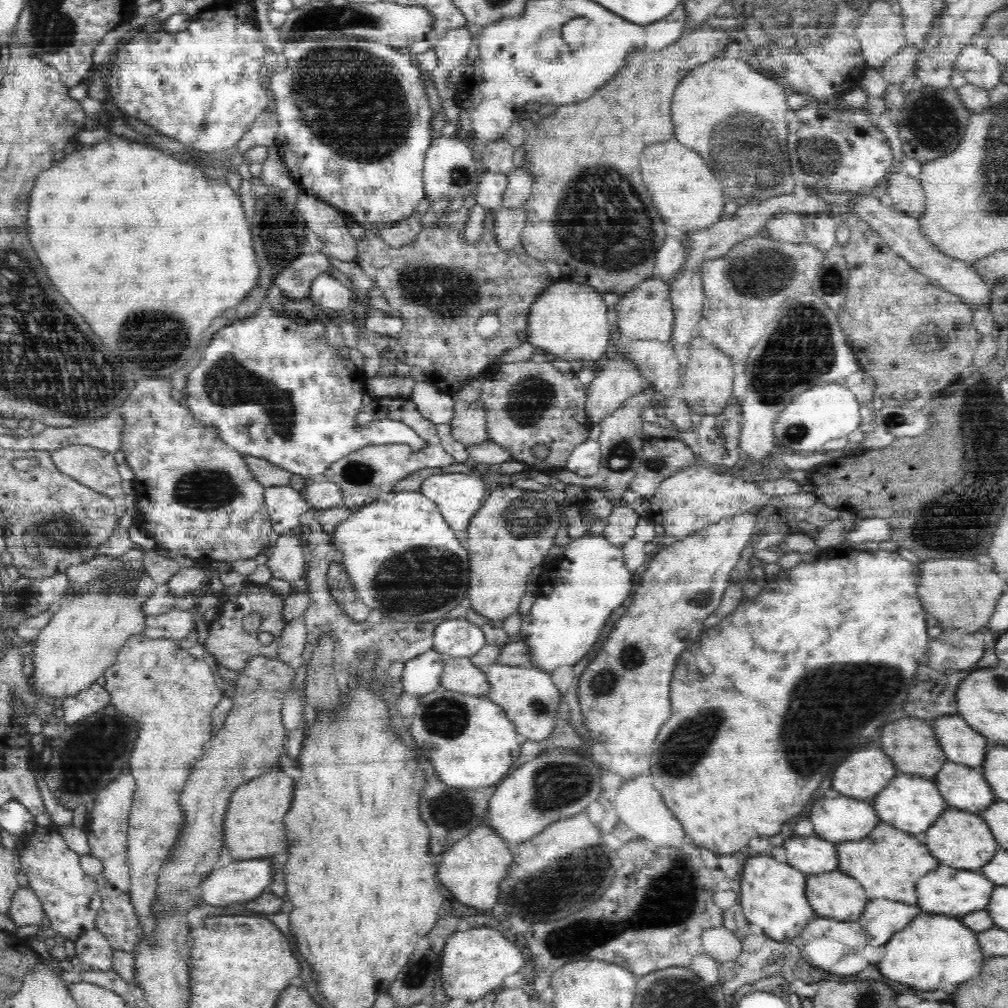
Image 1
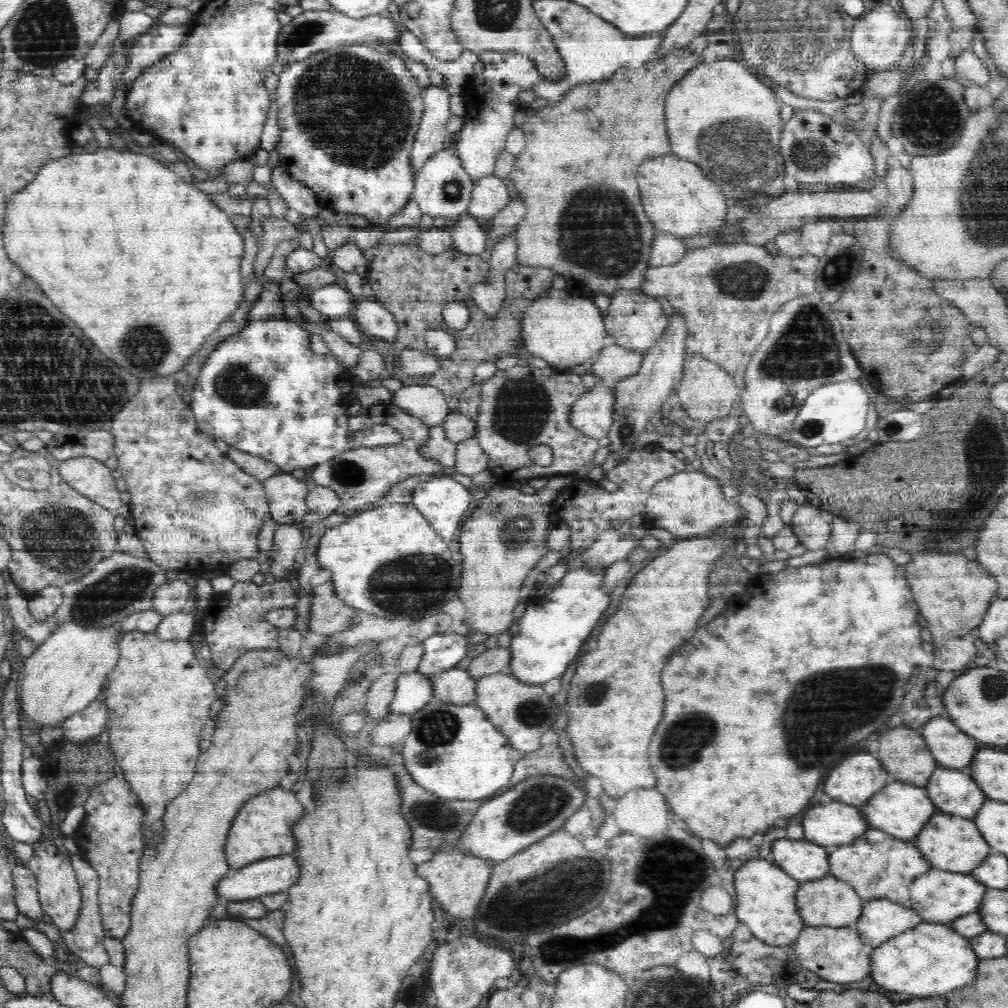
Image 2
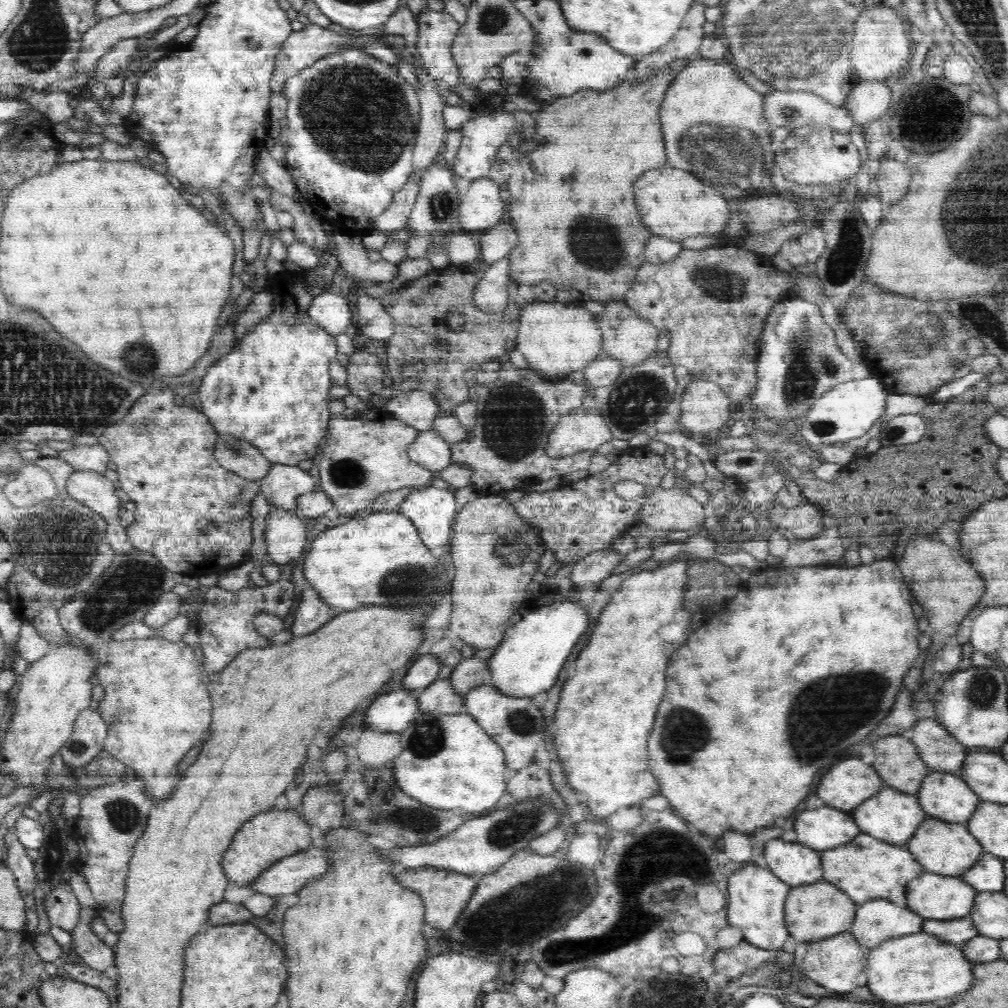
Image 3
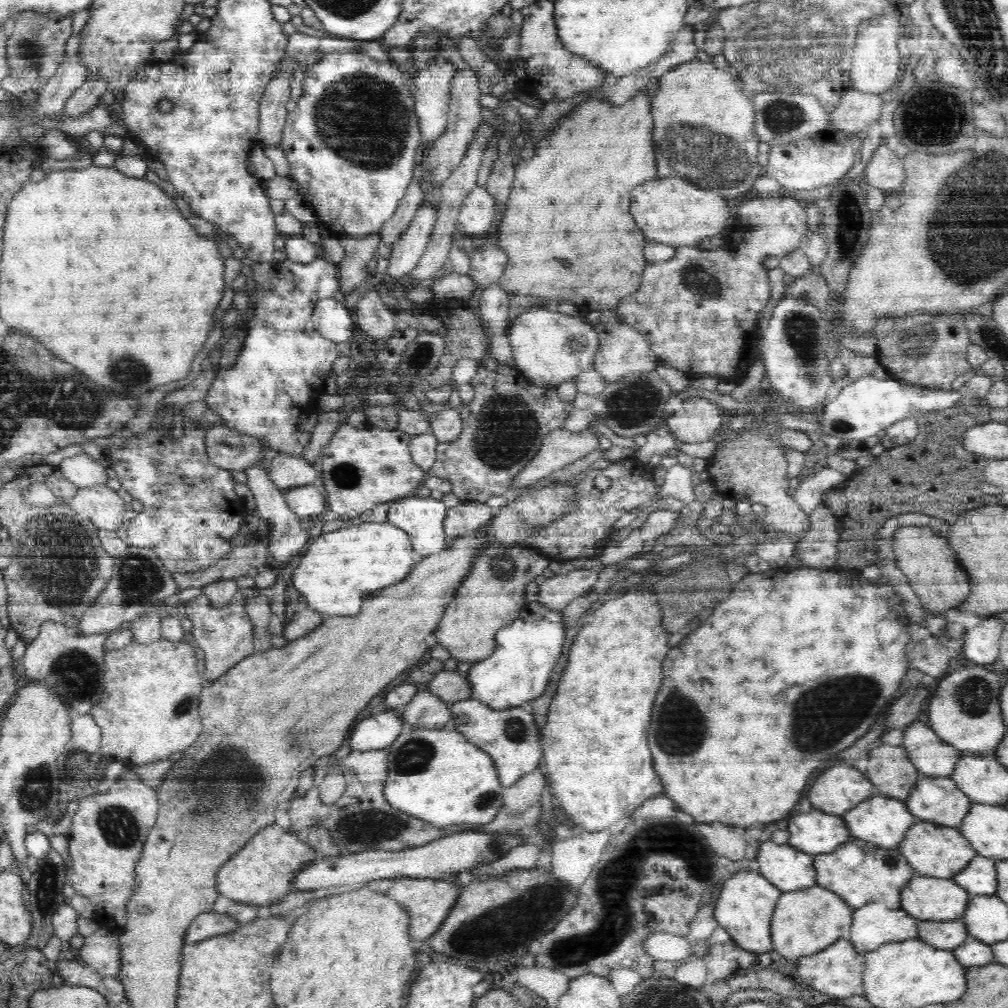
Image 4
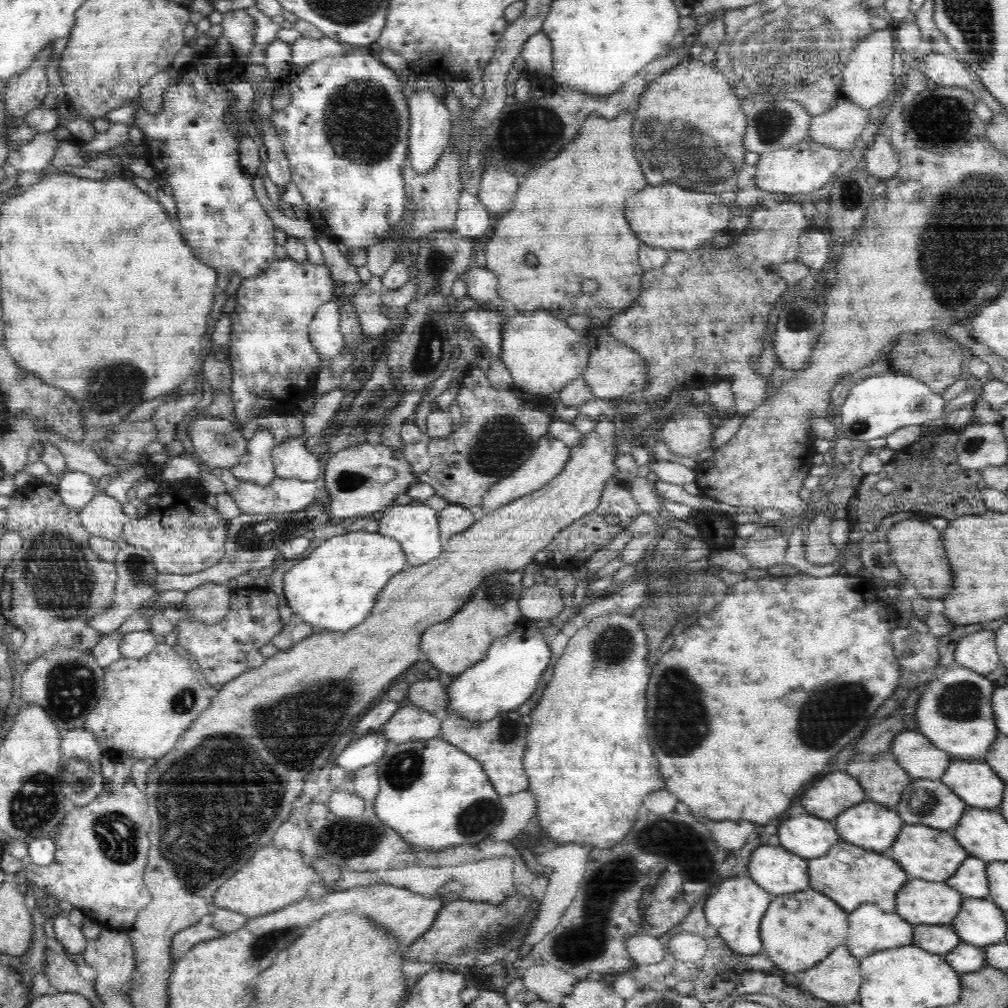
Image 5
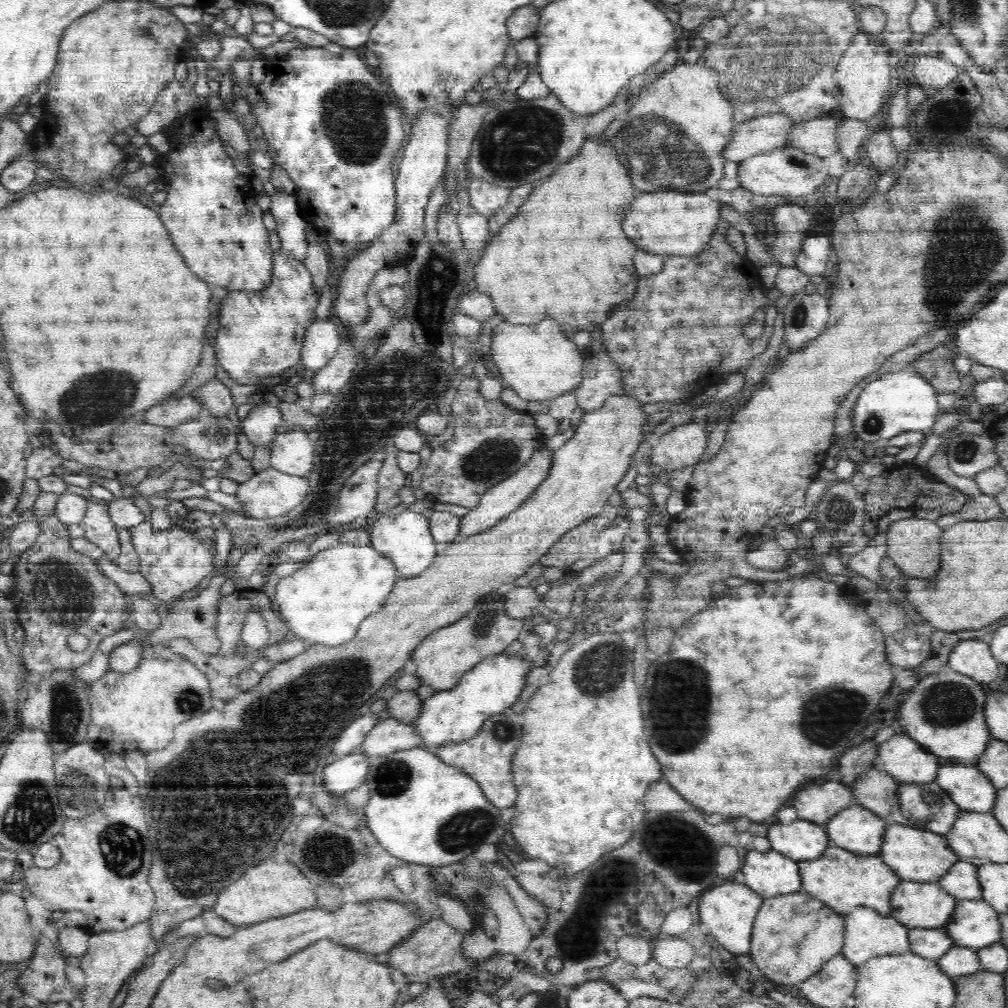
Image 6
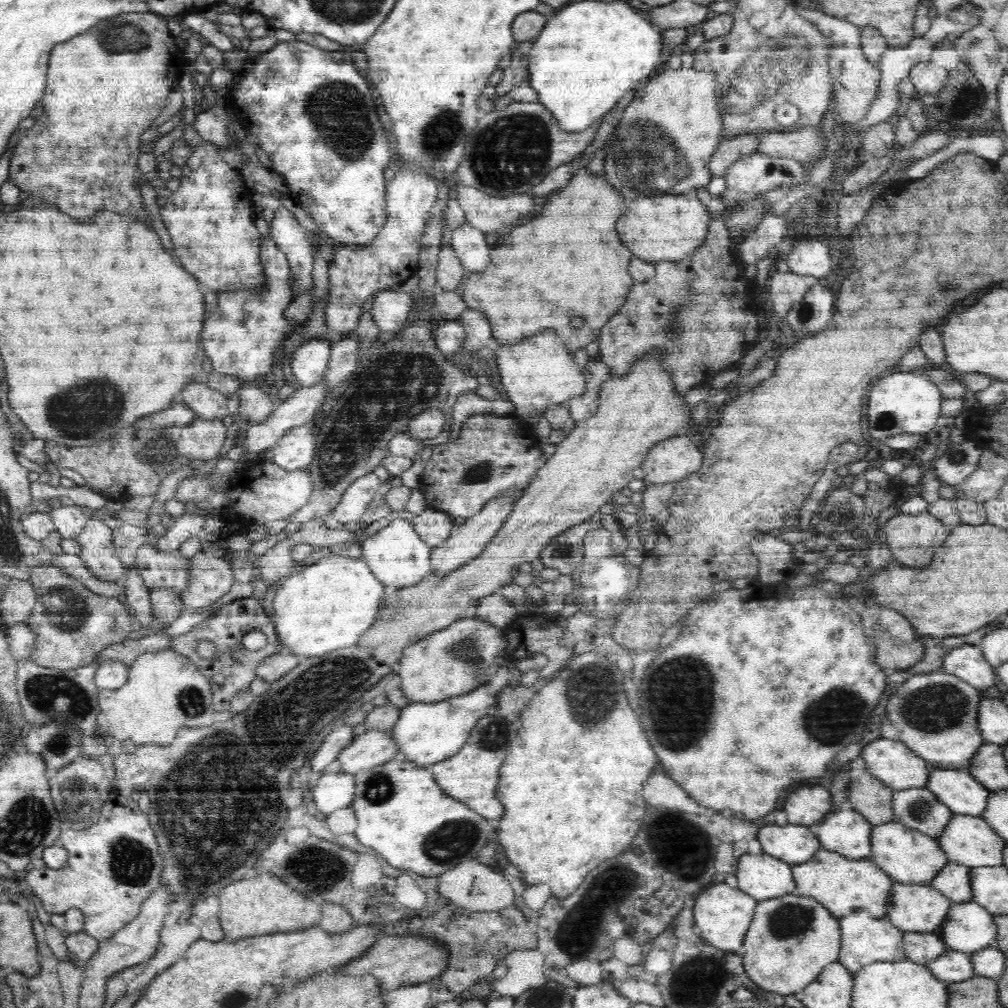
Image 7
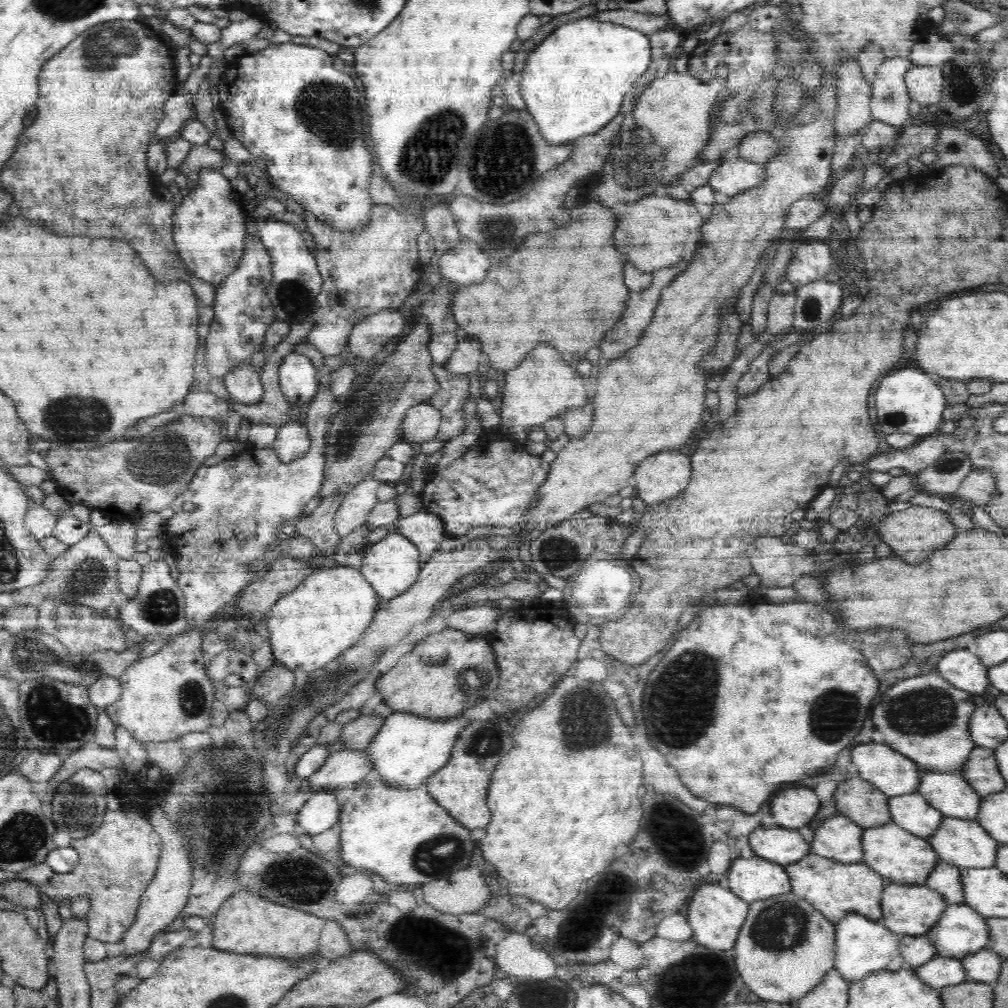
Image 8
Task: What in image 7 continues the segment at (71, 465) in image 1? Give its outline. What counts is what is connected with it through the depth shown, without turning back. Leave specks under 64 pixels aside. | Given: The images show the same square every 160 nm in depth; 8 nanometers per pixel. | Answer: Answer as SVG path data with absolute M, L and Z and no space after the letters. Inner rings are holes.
M94 517L87 520L80 536L75 538L81 548L77 555L95 577L104 582L122 580L126 568L116 554L111 530L104 520Z

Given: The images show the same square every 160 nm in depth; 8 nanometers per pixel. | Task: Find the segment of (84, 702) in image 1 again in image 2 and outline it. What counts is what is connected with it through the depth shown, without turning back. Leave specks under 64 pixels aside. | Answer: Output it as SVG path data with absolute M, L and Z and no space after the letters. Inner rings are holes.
M103 698L92 701L90 706L76 714L69 715L62 724L63 737L72 744L86 744L88 740L100 736L107 728L108 709Z

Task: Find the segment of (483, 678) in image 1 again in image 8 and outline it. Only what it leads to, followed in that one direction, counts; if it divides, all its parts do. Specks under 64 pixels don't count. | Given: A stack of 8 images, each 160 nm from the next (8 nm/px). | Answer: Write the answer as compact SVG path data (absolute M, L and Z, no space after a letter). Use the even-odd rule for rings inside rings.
M342 749L331 754L328 760L307 778L309 790L336 792L346 786L354 786L363 780L373 768L366 750Z

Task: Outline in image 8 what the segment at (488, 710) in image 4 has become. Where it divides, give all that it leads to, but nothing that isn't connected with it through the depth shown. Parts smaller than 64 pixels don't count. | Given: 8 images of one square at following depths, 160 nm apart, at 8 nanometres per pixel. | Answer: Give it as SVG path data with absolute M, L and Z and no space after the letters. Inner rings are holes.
M482 720L470 722L455 743L450 760L425 782L431 797L440 803L440 806L463 823L468 830L478 830L482 833L491 819L491 810L488 810L486 798L492 772L504 755L513 748L513 740L510 734L500 730L498 721Z

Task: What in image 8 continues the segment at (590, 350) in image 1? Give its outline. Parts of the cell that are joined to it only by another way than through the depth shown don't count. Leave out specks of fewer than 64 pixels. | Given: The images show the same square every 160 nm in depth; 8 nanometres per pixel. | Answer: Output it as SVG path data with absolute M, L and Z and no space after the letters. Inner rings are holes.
M536 346L528 358L516 368L506 374L503 390L502 404L499 408L502 424L498 425L495 432L511 438L512 442L525 442L526 434L532 432L536 426L541 426L552 418L561 417L570 408L584 406L590 401L591 388L586 384L576 368L564 364L560 354L548 346Z

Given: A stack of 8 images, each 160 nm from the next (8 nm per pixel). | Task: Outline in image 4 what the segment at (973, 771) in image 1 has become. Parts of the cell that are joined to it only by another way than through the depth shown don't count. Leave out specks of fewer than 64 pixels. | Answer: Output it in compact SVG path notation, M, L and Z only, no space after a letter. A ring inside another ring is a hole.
M920 776L904 800L920 821L958 828L973 802L946 776Z

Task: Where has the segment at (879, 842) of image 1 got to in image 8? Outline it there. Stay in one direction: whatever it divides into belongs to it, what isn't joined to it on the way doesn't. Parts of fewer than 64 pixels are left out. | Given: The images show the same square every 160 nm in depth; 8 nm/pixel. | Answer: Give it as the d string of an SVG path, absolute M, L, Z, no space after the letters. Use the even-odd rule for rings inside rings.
M814 853L798 862L785 865L791 882L791 893L804 898L819 910L830 922L837 923L847 914L858 913L874 921L882 920L881 896L886 888L883 875L872 870L866 863L836 862Z

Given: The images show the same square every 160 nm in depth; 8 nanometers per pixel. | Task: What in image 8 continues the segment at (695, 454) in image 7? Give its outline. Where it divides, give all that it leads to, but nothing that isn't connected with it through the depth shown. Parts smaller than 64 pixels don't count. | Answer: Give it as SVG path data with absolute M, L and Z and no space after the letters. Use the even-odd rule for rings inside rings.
M663 450L645 458L633 474L634 489L646 506L676 498L690 480L690 458Z

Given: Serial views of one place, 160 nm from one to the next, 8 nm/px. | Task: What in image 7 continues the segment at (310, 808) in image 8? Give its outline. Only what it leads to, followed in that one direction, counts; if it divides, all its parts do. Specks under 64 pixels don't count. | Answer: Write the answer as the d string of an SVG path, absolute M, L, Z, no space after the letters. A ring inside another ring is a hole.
M339 771L327 775L320 774L312 786L312 802L316 816L325 818L332 812L351 806L354 800L354 774Z

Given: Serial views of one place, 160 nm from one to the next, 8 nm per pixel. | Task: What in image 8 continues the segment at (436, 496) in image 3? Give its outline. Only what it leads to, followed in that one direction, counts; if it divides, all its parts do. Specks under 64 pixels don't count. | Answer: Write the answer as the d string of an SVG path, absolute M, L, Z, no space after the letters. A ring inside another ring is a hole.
M394 528L383 539L365 546L362 551L364 556L360 571L363 577L373 586L379 597L388 601L391 598L396 598L396 596L406 592L418 580L423 567L419 547L411 539L395 531Z

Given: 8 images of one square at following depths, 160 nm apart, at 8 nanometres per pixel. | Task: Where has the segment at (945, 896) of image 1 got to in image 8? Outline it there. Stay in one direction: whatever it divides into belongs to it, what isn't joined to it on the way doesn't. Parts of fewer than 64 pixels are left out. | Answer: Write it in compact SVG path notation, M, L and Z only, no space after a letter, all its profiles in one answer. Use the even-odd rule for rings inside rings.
M886 882L881 896L882 923L892 932L901 935L929 935L931 928L939 921L949 905L938 892L924 885Z

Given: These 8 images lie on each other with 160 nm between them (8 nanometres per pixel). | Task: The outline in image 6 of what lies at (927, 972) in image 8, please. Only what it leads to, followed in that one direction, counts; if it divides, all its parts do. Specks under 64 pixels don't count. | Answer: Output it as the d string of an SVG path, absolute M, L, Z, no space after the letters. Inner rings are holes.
M954 945L936 959L940 970L953 978L977 973L980 961L977 949Z

